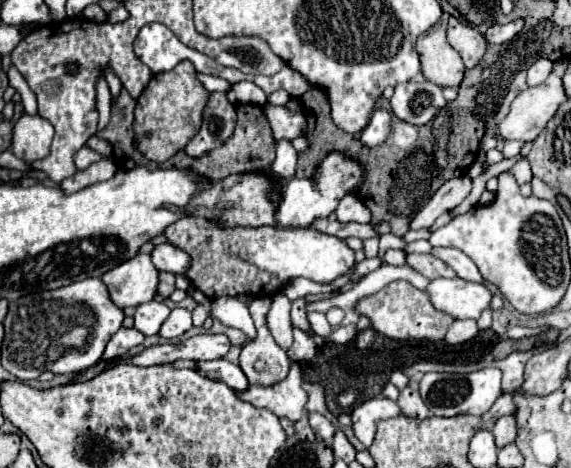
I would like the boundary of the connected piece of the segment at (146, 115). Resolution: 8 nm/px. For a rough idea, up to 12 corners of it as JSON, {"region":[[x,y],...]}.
{"region":[[188,60],[152,76],[134,110],[138,150],[184,150],[208,92]]}

